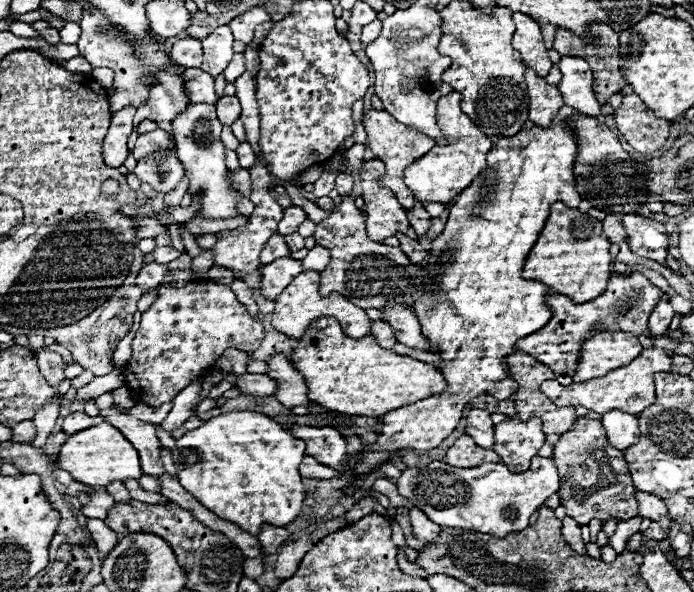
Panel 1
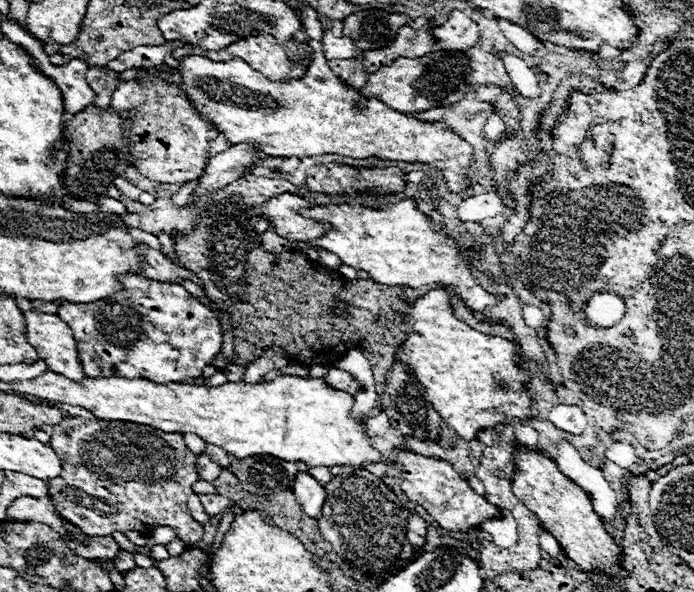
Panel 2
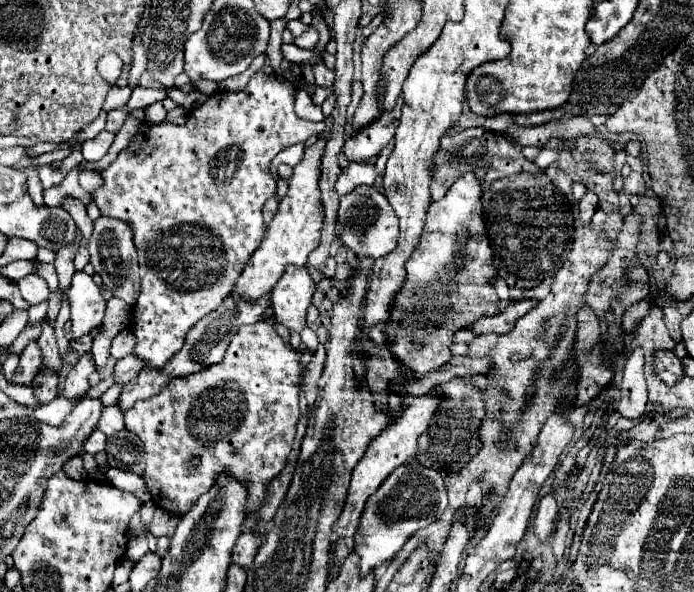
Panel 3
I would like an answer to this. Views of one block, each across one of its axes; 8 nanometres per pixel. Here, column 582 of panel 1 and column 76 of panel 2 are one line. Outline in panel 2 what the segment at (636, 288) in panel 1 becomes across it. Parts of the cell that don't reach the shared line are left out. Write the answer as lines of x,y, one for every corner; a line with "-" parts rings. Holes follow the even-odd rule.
140,274
118,276
124,290
118,298
102,298
86,306
58,306
58,318
70,326
78,340
78,353
82,368
90,378
120,376
120,378
150,378
158,384
182,382
184,378
202,376
202,368
208,366
222,348
222,326
202,302
198,302
182,284
158,282

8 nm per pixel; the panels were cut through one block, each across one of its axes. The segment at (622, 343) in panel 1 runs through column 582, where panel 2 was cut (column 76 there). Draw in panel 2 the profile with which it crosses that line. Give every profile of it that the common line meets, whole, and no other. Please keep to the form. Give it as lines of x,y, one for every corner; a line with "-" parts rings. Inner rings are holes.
34,310
24,314
30,344
48,364
48,368
58,374
66,374
66,378
74,378
76,382
84,380
86,374
78,358
78,346
72,330
56,314
42,314

